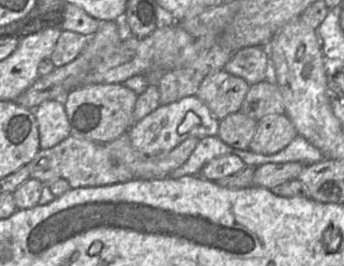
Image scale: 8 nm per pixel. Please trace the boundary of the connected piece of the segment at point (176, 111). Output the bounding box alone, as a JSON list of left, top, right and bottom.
[127,95,219,157]

